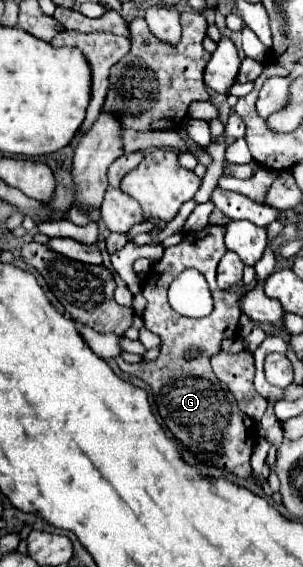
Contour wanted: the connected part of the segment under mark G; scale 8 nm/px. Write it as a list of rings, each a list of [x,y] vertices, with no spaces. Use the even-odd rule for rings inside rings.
[[[207,225],[201,231],[185,235],[193,237],[185,237],[179,245],[165,249],[163,257],[151,267],[143,285],[143,297],[147,299],[147,307],[143,311],[142,319],[144,327],[163,339],[159,357],[155,361],[141,361],[135,365],[125,363],[123,359],[117,359],[117,363],[121,371],[143,379],[153,389],[155,405],[163,423],[199,463],[223,469],[241,479],[251,479],[249,457],[257,443],[255,423],[237,407],[233,393],[215,377],[209,365],[211,355],[219,353],[221,339],[237,335],[241,315],[237,301],[239,295],[243,295],[243,289],[222,290],[217,287],[217,263],[219,257],[223,257],[223,253],[227,251],[223,243],[223,225]],[[189,267],[195,267],[197,271],[207,275],[207,283],[215,301],[213,313],[209,317],[183,317],[175,313],[167,301],[167,289],[171,285],[171,279],[175,279]],[[191,349],[197,351],[197,357],[187,359],[185,353]]]

